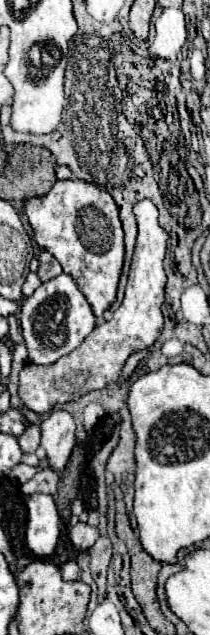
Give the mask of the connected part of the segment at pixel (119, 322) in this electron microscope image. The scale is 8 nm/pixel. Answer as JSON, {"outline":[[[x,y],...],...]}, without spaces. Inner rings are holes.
{"outline":[[[147,198],[139,200],[133,212],[137,218],[139,234],[137,234],[133,260],[131,260],[125,298],[121,306],[115,310],[113,318],[101,326],[95,326],[95,330],[73,352],[65,354],[55,364],[37,366],[27,362],[23,370],[19,372],[19,396],[25,408],[33,410],[35,414],[45,414],[55,404],[77,400],[79,396],[91,390],[101,390],[107,384],[117,382],[125,360],[133,352],[149,348],[161,332],[161,326],[163,326],[161,304],[165,302],[165,280],[167,280],[163,270],[163,258],[167,252],[169,234],[159,226],[157,208],[151,200]]]}

